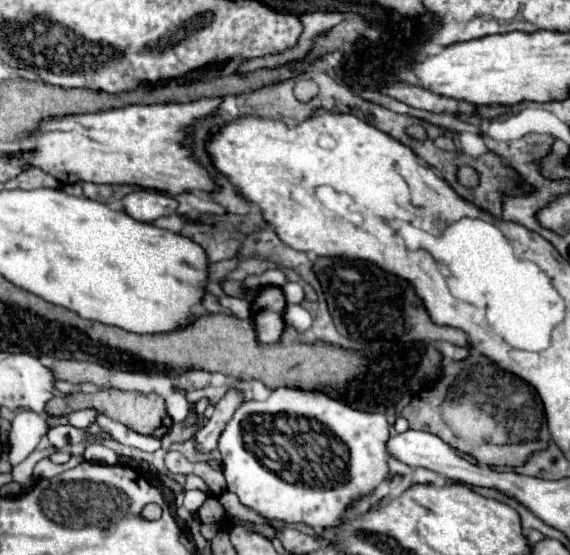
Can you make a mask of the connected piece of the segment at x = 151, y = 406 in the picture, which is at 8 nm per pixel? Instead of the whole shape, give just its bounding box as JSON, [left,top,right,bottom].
[45,388,171,438]

